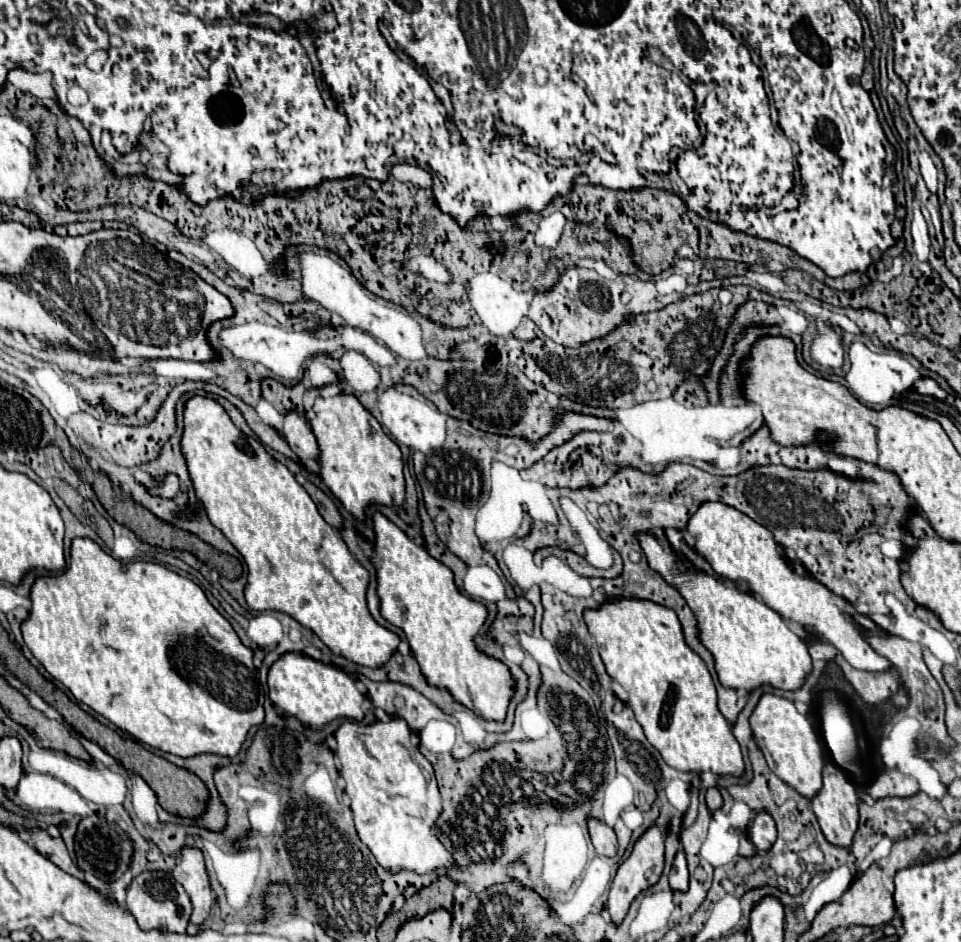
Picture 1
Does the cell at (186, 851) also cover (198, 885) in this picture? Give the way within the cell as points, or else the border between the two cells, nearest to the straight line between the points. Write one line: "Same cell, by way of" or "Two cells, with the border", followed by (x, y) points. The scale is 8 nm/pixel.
Same cell, by way of (192, 868)

